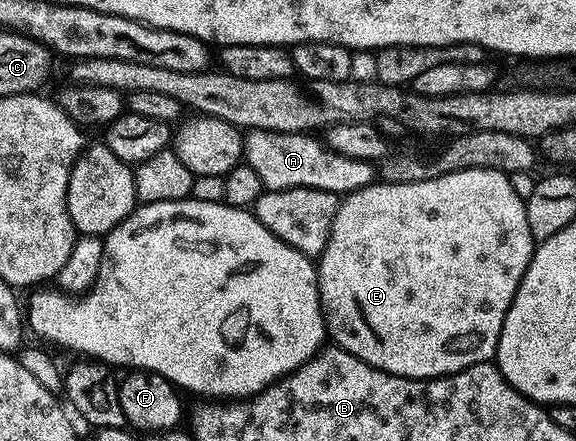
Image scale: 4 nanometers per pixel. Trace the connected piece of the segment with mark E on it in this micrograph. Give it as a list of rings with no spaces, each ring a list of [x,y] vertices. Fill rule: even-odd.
[[[471,168],[447,172],[445,176],[430,178],[426,182],[367,184],[365,188],[349,192],[341,199],[330,226],[330,236],[316,264],[320,308],[324,311],[327,335],[335,347],[345,348],[350,354],[362,358],[362,362],[383,372],[415,380],[434,380],[438,376],[451,376],[453,372],[461,372],[463,368],[475,364],[487,364],[496,355],[506,310],[510,310],[510,302],[514,302],[514,294],[526,274],[526,266],[530,266],[533,251],[534,241],[530,234],[530,222],[526,222],[526,206],[524,200],[514,194],[507,172]]]

